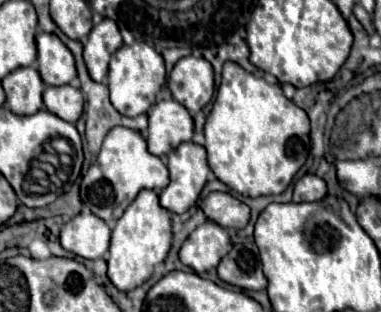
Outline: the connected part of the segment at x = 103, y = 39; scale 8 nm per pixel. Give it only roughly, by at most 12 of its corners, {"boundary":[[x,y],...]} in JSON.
{"boundary":[[114,20],[96,24],[84,46],[88,74],[104,82],[108,60],[122,46]]}

